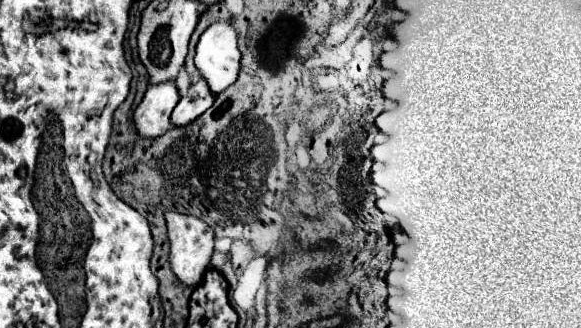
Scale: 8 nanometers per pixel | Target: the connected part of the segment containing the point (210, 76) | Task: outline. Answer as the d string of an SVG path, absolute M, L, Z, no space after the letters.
M218 21L206 29L198 41L194 65L208 83L212 95L230 87L240 69L238 35L230 21Z

